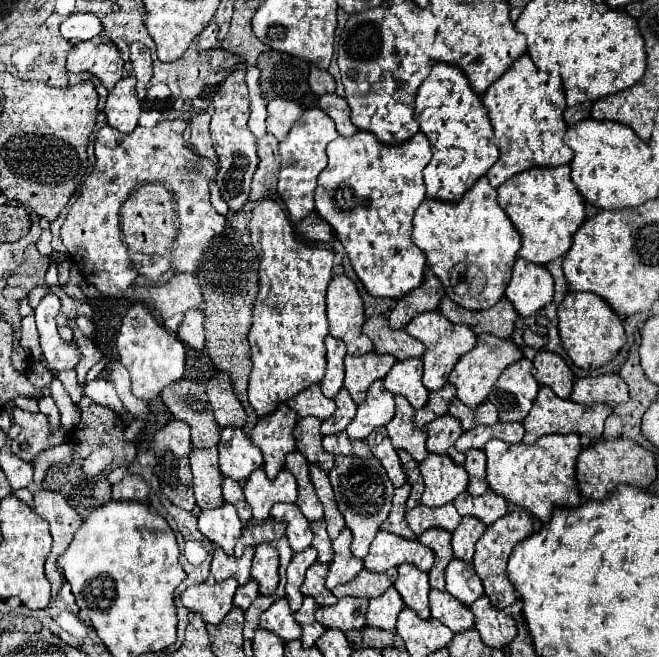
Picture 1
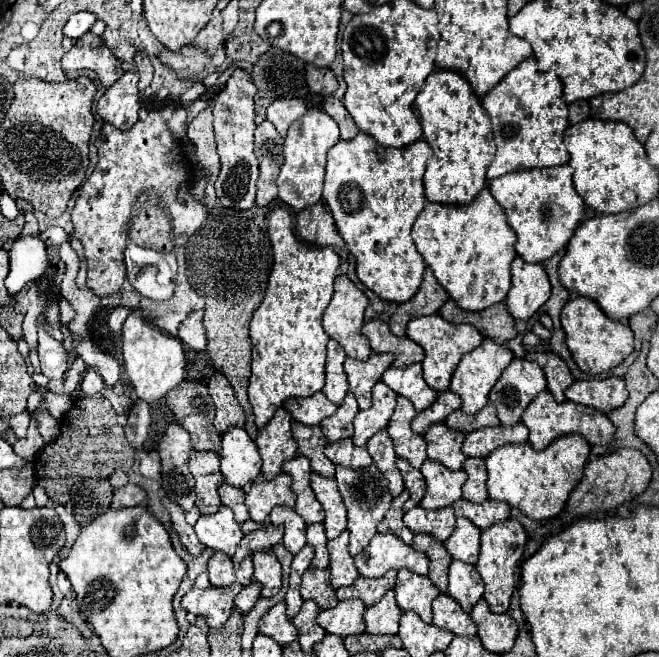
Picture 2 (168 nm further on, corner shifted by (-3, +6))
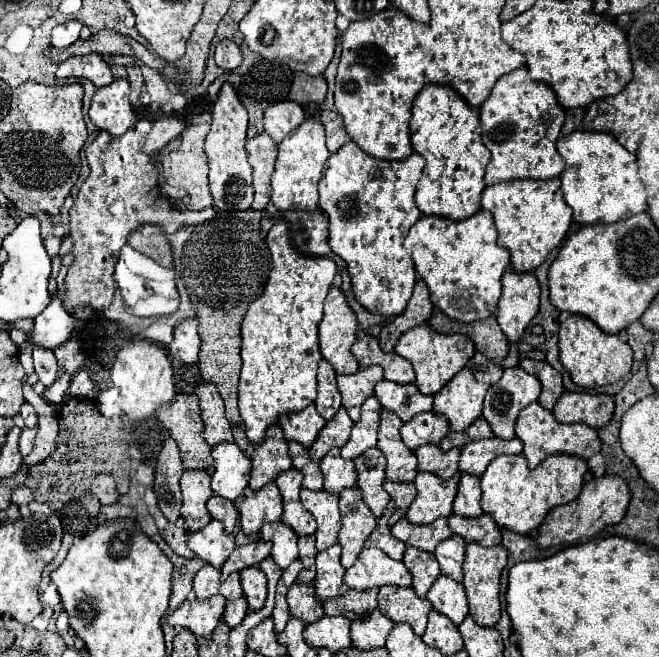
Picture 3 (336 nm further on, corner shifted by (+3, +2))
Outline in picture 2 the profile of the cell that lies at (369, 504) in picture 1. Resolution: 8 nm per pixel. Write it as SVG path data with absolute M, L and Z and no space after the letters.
M336 466L336 482L338 482L338 490L344 498L346 510L348 510L348 532L350 532L350 556L360 554L368 542L372 540L372 536L376 534L376 526L378 522L384 518L384 514L390 508L392 496L388 492L388 480L384 480L384 476L376 470L376 466L368 466L362 470L354 470L354 468L344 468L344 466Z

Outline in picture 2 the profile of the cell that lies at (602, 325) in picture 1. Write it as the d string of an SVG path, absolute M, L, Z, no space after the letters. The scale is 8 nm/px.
M576 296L564 306L562 328L566 332L566 346L572 352L574 362L582 372L590 376L610 372L612 368L622 364L634 350L634 334L630 326L610 320L604 312L600 312L600 306L590 298Z

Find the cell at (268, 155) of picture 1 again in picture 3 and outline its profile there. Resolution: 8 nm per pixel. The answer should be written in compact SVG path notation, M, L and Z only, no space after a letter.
M258 134L246 140L248 162L254 170L254 210L264 210L270 202L270 176L276 162L276 142L266 134Z

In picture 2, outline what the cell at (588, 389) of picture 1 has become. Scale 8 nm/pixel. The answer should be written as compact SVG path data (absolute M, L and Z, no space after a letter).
M594 378L594 380L578 380L566 390L566 398L576 404L584 404L596 408L604 414L620 408L626 398L628 390L622 378Z

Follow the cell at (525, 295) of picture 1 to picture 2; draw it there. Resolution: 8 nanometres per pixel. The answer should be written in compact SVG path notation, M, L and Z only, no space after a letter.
M516 256L512 262L512 288L506 296L508 312L526 322L548 298L550 282L542 264L528 264Z

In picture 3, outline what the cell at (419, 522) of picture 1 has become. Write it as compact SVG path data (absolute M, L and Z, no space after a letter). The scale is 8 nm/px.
M400 518L394 526L392 526L392 534L398 540L404 540L408 546L426 550L426 552L434 552L434 548L450 538L450 526L446 518L438 518L432 524L412 524L406 518Z

